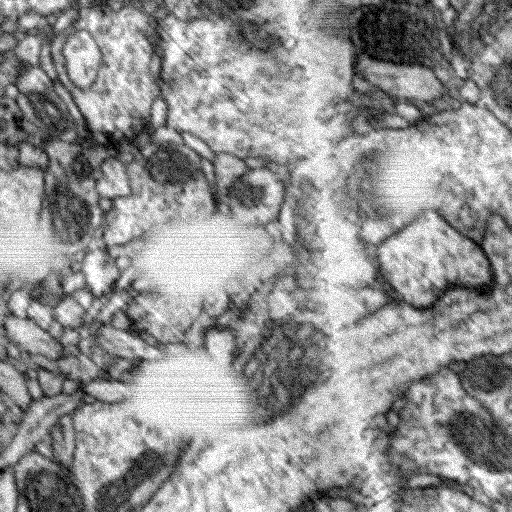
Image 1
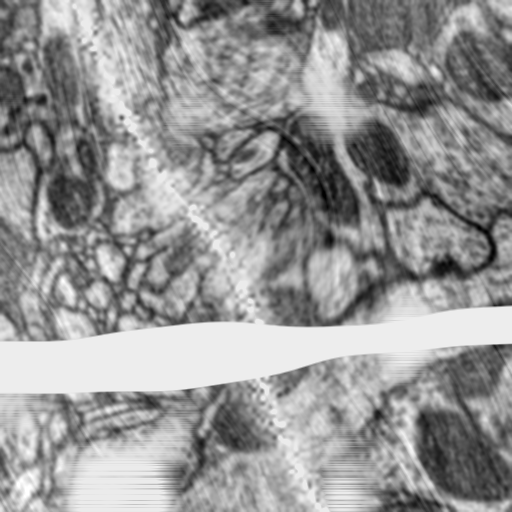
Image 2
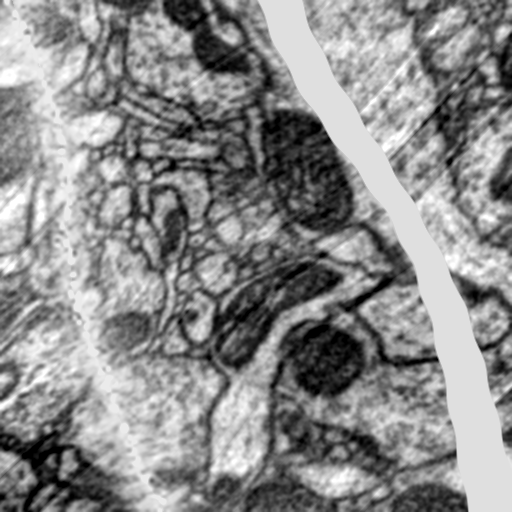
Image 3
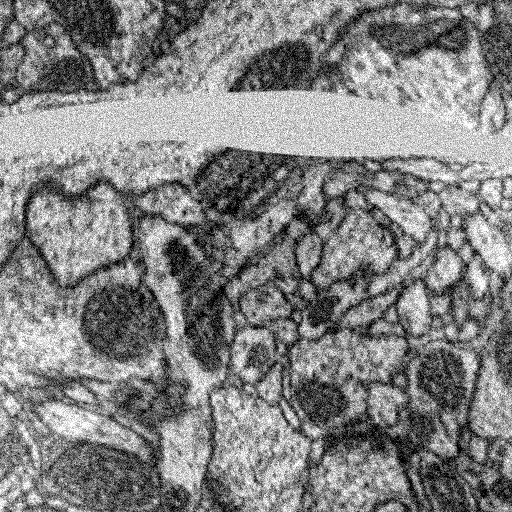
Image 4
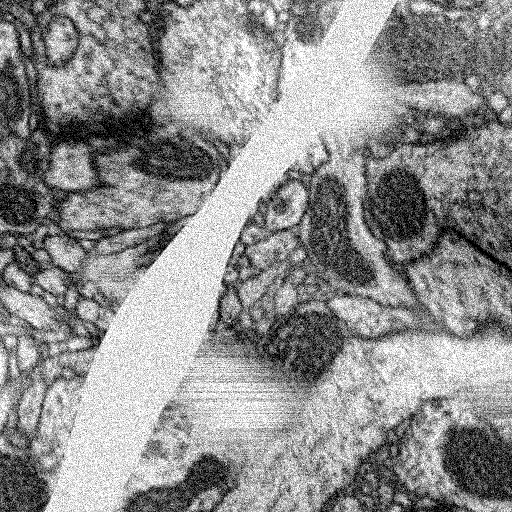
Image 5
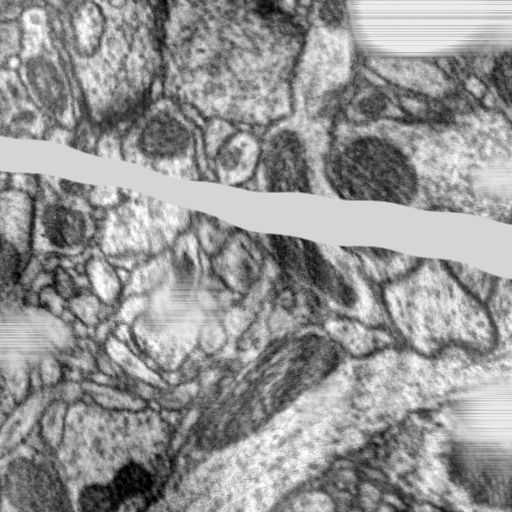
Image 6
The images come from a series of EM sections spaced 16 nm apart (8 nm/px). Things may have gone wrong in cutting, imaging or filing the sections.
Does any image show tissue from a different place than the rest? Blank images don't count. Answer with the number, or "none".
none

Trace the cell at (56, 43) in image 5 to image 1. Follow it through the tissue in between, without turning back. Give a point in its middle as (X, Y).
(83, 56)

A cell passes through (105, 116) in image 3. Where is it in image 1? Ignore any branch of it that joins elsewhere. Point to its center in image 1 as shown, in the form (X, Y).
(34, 340)

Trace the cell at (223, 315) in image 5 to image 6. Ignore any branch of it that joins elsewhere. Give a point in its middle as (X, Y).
(212, 335)

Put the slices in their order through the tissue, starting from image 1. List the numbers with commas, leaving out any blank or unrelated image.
1, 4, 6, 5, 2, 3

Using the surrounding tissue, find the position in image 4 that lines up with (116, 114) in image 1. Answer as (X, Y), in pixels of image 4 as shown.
(361, 464)

